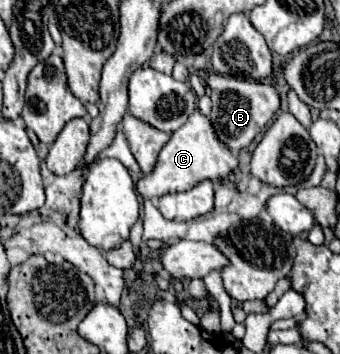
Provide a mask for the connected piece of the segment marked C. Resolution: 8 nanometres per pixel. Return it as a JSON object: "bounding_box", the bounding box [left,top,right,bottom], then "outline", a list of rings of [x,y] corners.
{"bounding_box":[136,110,238,198],"outline":[[[194,110],[192,116],[184,126],[180,126],[176,132],[172,132],[170,140],[164,144],[164,148],[158,154],[158,162],[154,170],[148,176],[142,176],[136,182],[136,192],[142,198],[158,198],[172,192],[186,192],[188,188],[196,186],[200,180],[216,180],[232,174],[238,168],[238,158],[216,140],[216,134],[212,132],[210,120],[200,114],[200,110]]]}

